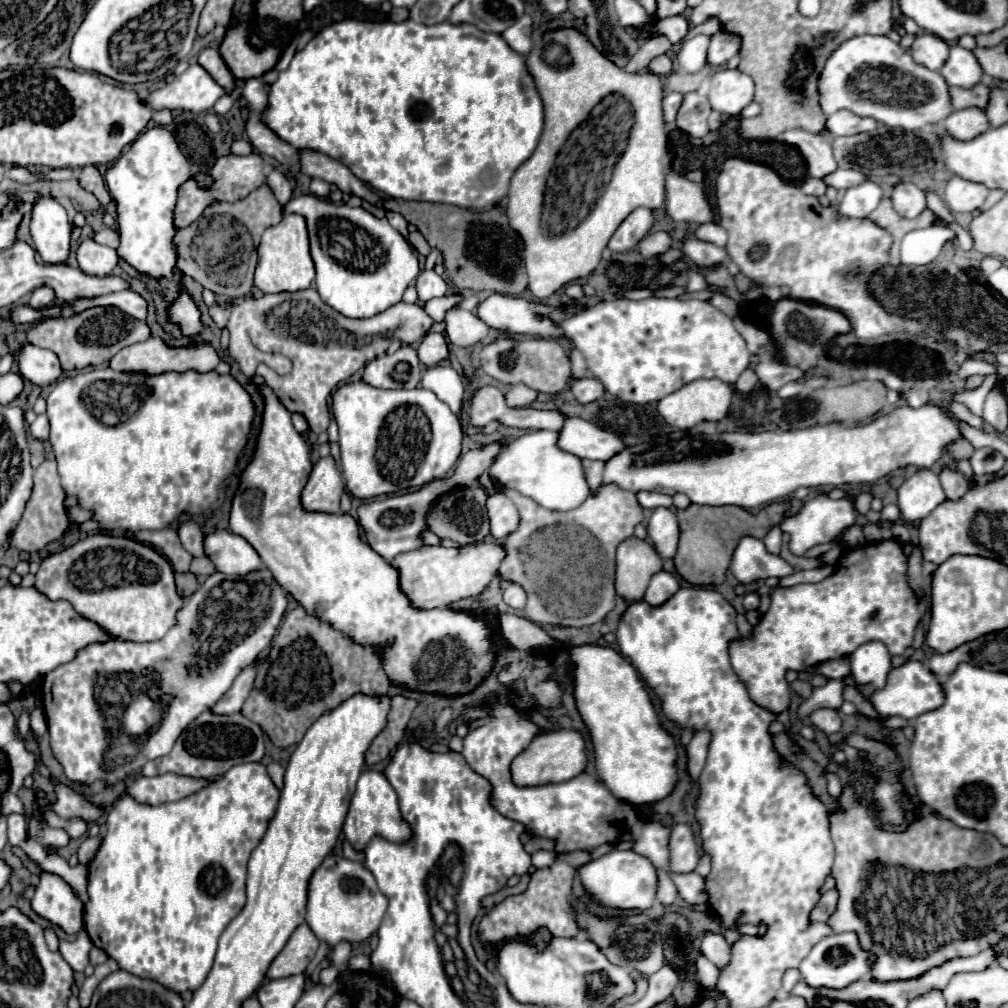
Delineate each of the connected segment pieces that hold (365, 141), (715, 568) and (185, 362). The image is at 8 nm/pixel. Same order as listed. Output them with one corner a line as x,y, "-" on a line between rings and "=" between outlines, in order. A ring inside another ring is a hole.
343,20
321,30
301,52
297,52
287,70
279,72
277,82
269,92
269,108
261,116
263,122
285,142
295,148
313,148
339,162
343,162
359,180
367,182
375,190
389,198
403,200
425,200
453,204
461,208
483,210
491,208
507,196
509,180
513,172
535,152
541,130
543,130
543,104
535,90
533,78
525,68
525,58
513,52
499,34
481,32
473,24
451,24
441,22
433,26
405,22
365,22
365,20
=
775,502
763,508
759,514
751,514
745,508
737,506
699,506
691,504
685,510
677,510
677,520
681,528
681,540
679,550
673,558
677,572
681,578
685,578
689,584
695,586
715,586
725,582
725,574
731,562
731,556
745,536
763,538
771,524
779,524
785,516
785,512
791,508
791,502
=
149,338
145,342
133,344
123,348
121,352
117,352
111,358
111,368
113,370
121,370
121,372
145,372
145,374
161,374
161,372
185,372
185,370
197,370
197,372
209,372
219,364
219,354
217,350
209,344
209,342
201,342
201,344
191,344
191,346
181,346
181,348
171,348
167,346
161,338

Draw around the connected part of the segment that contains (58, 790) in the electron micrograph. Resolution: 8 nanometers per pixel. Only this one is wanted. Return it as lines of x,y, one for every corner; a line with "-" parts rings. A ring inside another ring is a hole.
55,782
53,790
55,790
55,802
49,802
47,806
59,818
81,818
87,824
93,824
105,814
101,806
89,802
83,792
77,792
67,784

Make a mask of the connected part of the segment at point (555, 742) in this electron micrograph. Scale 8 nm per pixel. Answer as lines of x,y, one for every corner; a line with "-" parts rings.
559,730
559,732
549,732
549,734
539,734
533,738
529,748
517,756
511,764
511,776
513,784
517,786
541,786
541,784
551,784
551,782
565,782
581,774
585,768
585,740
579,732
575,730

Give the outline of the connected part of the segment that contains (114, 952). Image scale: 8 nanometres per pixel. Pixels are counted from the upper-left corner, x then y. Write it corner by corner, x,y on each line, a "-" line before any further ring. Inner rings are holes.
261,762
237,764
201,792
177,802
145,806
129,796
119,800
107,814
107,836
89,864
89,902
83,918
91,942
105,950
121,970
135,976
155,978
177,992
201,986
213,966
221,932
245,906
247,862
277,804
279,790

